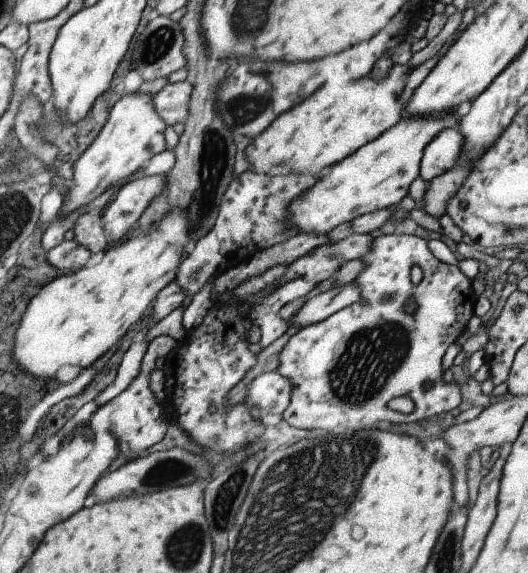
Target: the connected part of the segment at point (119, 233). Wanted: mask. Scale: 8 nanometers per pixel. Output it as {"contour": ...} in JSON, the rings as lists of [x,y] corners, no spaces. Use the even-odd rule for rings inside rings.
{"contour":[[[153,174],[132,179],[119,187],[115,199],[107,203],[99,215],[106,239],[119,243],[131,234],[131,225],[165,185],[165,174]]]}

